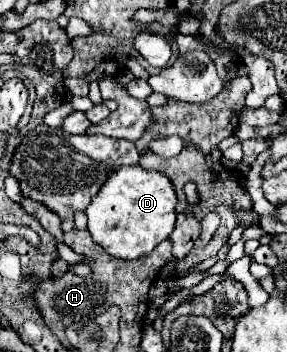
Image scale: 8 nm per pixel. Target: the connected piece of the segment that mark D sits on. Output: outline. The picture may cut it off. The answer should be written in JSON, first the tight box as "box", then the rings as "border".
{"box":[86,165,176,259],"border":[[[140,165],[120,167],[108,175],[102,189],[86,207],[88,231],[94,243],[98,243],[108,255],[118,259],[138,259],[168,239],[174,229],[176,201],[176,191],[166,175],[146,171]]]}

